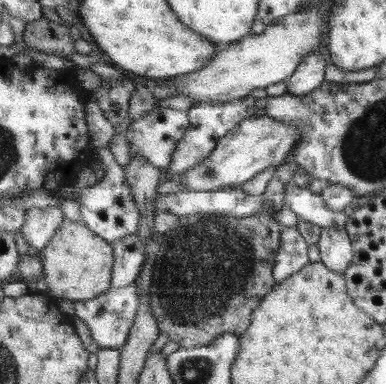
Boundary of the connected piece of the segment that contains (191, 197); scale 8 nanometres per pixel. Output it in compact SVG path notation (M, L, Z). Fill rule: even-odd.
M234 187L209 192L182 190L164 195L160 193L154 204L158 212L167 212L179 217L221 214L227 217L248 218L270 210L270 206L265 196L250 195Z

